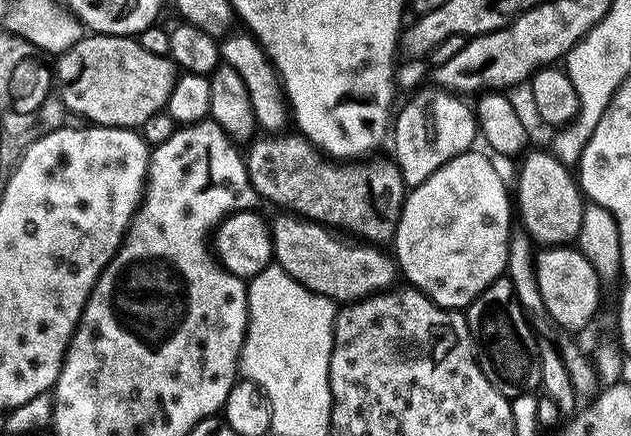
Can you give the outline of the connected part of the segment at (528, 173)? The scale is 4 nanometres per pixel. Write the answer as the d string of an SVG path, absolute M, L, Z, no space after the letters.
M535 150L532 154L524 153L522 155L523 163L519 166L519 179L516 180L515 186L513 182L513 206L517 211L517 218L521 221L522 229L536 243L542 244L544 247L566 246L574 243L581 232L581 220L583 219L583 211L585 209L585 195L579 188L578 181L573 177L566 165L555 157L554 153L543 150Z

